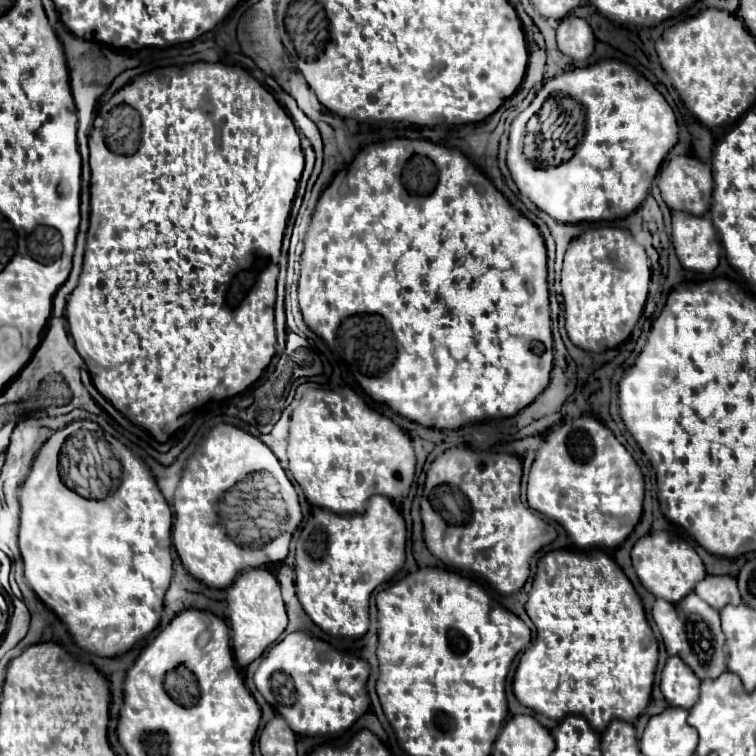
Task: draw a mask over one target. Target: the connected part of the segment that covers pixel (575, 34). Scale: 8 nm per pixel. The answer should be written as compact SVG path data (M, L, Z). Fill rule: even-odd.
M565 16L557 28L557 46L573 60L587 60L593 54L595 36L591 26L577 16Z

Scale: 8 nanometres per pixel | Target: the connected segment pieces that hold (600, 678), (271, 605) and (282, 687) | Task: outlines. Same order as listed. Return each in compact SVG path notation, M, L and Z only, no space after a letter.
M567 550L545 554L537 562L537 576L525 610L537 626L537 640L523 652L513 678L513 692L523 706L553 720L581 714L597 732L603 732L613 718L635 722L643 714L655 680L659 658L657 640L647 624L643 604L633 584L611 556L605 552L581 554Z
M253 568L243 574L227 588L227 604L229 604L229 622L233 630L233 652L235 660L241 668L249 666L255 658L259 658L267 646L271 646L287 628L287 612L281 600L281 590L277 578L263 570Z
M293 632L263 656L255 672L255 686L273 710L289 722L295 734L323 736L347 730L369 710L369 696L365 690L369 670L365 660L351 658L305 632Z

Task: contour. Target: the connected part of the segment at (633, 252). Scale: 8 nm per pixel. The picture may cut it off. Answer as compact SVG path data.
M591 228L571 240L561 272L565 328L569 340L589 352L605 352L627 341L643 312L649 290L649 258L627 228Z

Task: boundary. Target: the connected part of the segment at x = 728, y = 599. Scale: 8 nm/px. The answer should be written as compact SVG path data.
M705 576L695 586L695 594L715 610L725 608L727 604L741 604L737 580L731 576Z

